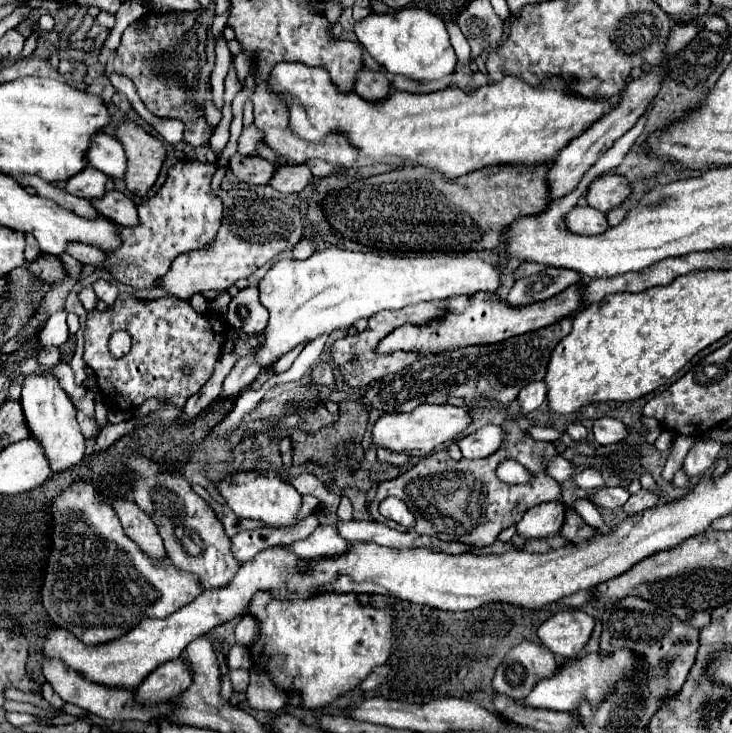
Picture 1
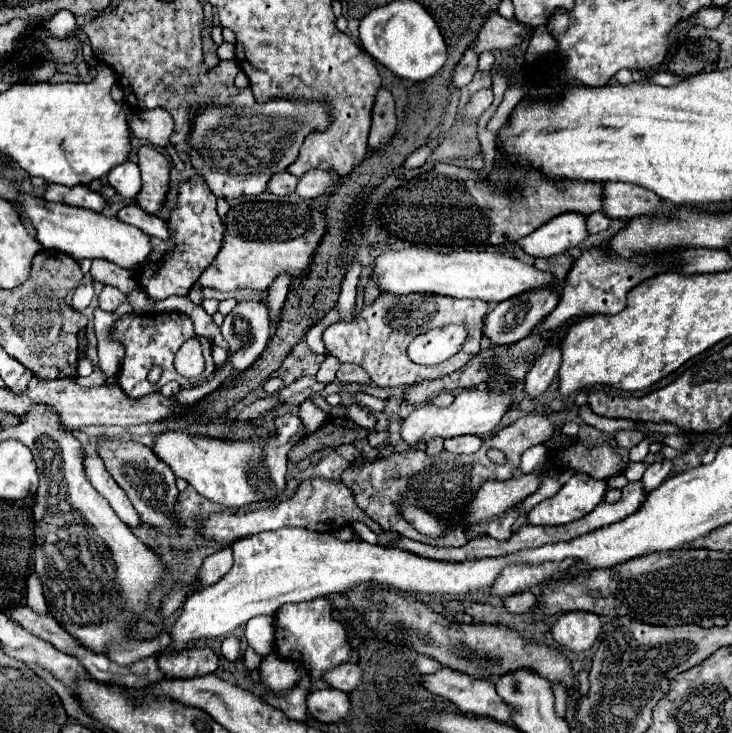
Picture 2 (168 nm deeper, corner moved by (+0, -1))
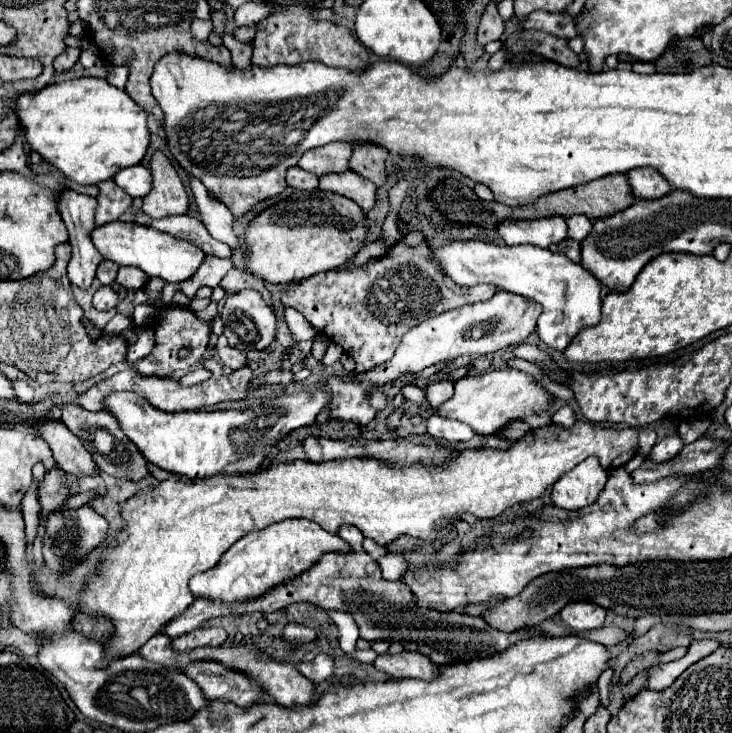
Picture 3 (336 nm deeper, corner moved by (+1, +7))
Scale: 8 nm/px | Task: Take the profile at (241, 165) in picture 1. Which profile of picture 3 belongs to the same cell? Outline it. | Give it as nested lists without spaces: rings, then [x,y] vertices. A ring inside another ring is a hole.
[[[295,166],[295,168],[289,168],[287,182],[289,182],[289,186],[293,186],[297,190],[315,190],[319,184],[319,176]]]

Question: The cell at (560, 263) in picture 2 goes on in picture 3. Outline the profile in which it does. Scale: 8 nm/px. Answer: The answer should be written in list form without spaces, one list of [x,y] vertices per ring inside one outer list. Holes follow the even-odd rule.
[[[563,240],[561,244],[551,244],[549,246],[551,252],[561,252],[565,256],[569,256],[573,262],[579,262],[581,260],[581,244],[575,242],[575,240]]]

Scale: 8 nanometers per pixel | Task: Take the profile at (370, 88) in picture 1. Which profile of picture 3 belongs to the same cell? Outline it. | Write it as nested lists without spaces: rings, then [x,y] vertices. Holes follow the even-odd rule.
[[[359,144],[353,148],[353,156],[349,160],[349,170],[361,174],[363,178],[371,180],[375,186],[381,188],[387,184],[387,170],[385,170],[387,156],[389,154],[383,146]]]

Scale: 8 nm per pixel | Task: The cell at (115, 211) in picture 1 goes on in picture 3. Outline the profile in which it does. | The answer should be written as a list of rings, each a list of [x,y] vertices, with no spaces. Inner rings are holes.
[[[137,212],[135,222],[141,226],[151,226],[157,230],[165,230],[171,236],[179,236],[187,242],[193,242],[195,246],[199,246],[203,252],[217,256],[217,258],[231,258],[231,248],[219,240],[215,240],[209,230],[203,226],[203,222],[199,222],[193,216],[169,216],[169,218],[161,218],[161,220],[153,220],[151,216],[147,216],[145,212]]]

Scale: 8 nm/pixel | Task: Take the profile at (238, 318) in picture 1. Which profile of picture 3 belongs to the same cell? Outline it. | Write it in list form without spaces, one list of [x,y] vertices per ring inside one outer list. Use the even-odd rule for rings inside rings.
[[[241,290],[227,298],[223,312],[223,336],[229,340],[229,344],[241,352],[249,350],[265,350],[271,346],[271,342],[277,338],[277,318],[271,310],[271,306],[261,298],[255,290]]]

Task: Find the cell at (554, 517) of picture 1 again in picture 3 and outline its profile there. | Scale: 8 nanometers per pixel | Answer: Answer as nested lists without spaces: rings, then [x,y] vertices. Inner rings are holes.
[[[597,456],[585,458],[577,468],[565,472],[551,488],[551,500],[557,508],[581,510],[595,502],[607,482],[607,470],[601,468]]]

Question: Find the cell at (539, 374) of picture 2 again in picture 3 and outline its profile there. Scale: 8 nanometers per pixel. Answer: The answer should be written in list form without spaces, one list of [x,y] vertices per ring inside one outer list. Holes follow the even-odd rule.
[[[469,240],[433,250],[433,258],[457,284],[495,284],[499,290],[539,302],[543,312],[537,320],[537,334],[553,350],[565,350],[579,330],[595,326],[601,318],[601,282],[581,264],[571,262],[565,254],[555,254],[547,248],[529,244],[508,246]]]

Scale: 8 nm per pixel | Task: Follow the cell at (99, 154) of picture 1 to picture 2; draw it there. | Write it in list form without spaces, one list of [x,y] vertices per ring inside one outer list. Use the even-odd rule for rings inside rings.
[[[124,160],[122,164],[114,166],[106,178],[108,184],[124,198],[136,198],[140,192],[140,170],[132,160]]]

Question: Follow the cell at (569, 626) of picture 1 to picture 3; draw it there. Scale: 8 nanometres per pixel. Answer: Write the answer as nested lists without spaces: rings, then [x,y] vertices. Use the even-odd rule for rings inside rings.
[[[571,602],[559,612],[559,616],[575,632],[591,632],[603,626],[605,612],[607,612],[605,608],[593,602],[591,604],[589,602]]]

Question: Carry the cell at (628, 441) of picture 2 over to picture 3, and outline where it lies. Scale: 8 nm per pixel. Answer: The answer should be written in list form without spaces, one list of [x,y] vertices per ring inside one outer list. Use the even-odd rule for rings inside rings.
[[[645,428],[639,432],[639,454],[641,456],[649,456],[653,446],[657,444],[657,434],[651,428]]]

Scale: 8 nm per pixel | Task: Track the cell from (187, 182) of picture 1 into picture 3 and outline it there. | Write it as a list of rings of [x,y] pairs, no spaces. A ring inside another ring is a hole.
[[[151,278],[151,280],[149,280],[149,284],[147,284],[145,292],[147,292],[147,298],[151,300],[151,304],[155,304],[155,302],[157,302],[157,296],[161,294],[163,286],[165,286],[165,282],[163,282],[163,280],[159,280],[159,278]]]

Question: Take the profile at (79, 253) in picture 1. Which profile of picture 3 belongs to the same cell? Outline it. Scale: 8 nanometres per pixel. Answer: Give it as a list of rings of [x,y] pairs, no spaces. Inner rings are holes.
[[[121,266],[119,274],[117,274],[117,282],[121,286],[125,286],[127,290],[139,290],[149,282],[149,278],[145,278],[145,272],[141,272],[141,268]]]

